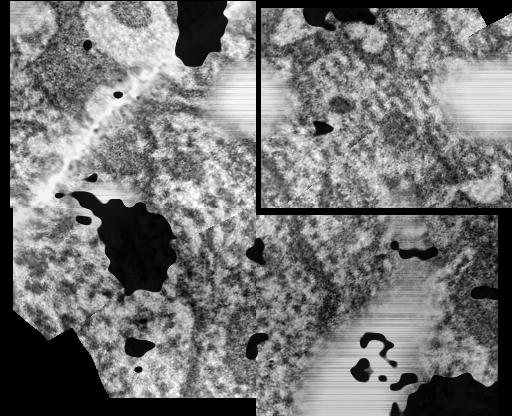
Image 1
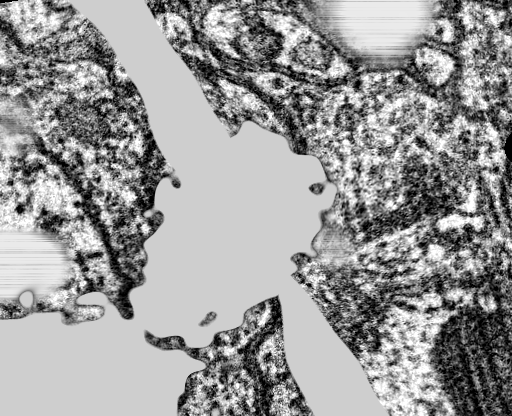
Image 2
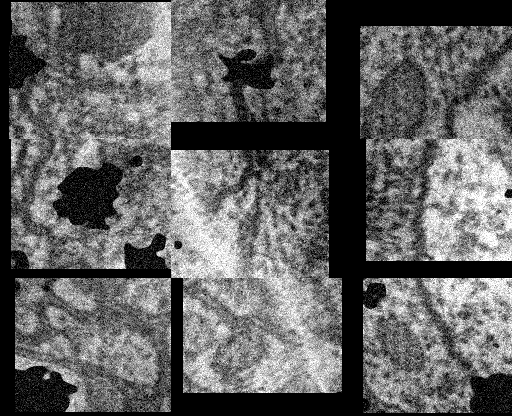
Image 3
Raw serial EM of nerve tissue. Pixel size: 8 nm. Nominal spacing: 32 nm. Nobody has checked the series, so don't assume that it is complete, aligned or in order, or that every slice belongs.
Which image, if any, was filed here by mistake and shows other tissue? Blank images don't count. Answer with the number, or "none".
none

